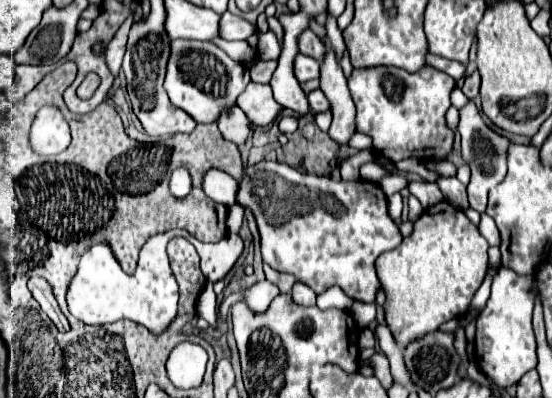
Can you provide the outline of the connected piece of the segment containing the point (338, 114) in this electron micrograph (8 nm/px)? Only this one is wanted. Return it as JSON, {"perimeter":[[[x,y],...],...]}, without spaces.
{"perimeter":[[[321,38],[321,42],[325,44],[325,54],[319,62],[321,66],[319,88],[327,96],[333,114],[329,136],[340,145],[347,145],[349,138],[355,134],[355,104],[351,100],[351,94],[347,90],[347,80],[343,76],[343,70],[337,62],[331,44],[325,38]]]}

